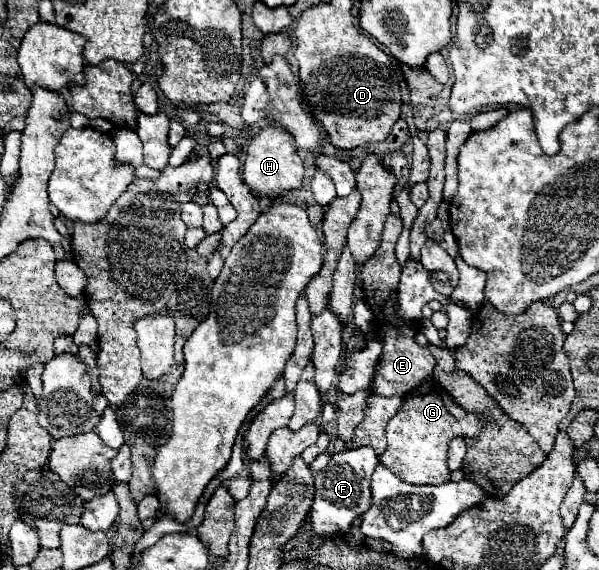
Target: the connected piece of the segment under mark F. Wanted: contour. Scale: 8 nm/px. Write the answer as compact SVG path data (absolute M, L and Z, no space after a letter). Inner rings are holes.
M372 447L344 449L332 455L326 469L314 473L314 503L310 509L310 523L318 535L346 533L354 519L370 507L370 477L378 465L378 455Z

